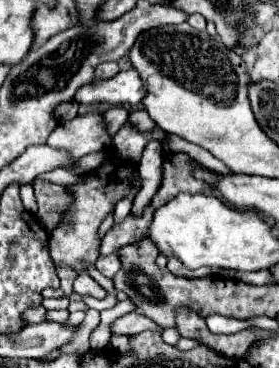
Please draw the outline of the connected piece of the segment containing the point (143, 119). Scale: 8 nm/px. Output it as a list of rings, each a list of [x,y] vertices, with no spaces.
[[[141,109],[141,111],[133,111],[133,113],[129,113],[127,123],[139,127],[139,131],[143,131],[143,133],[151,133],[153,127],[155,127],[153,119],[151,119],[151,117],[147,115],[147,111],[143,111],[143,109]]]

